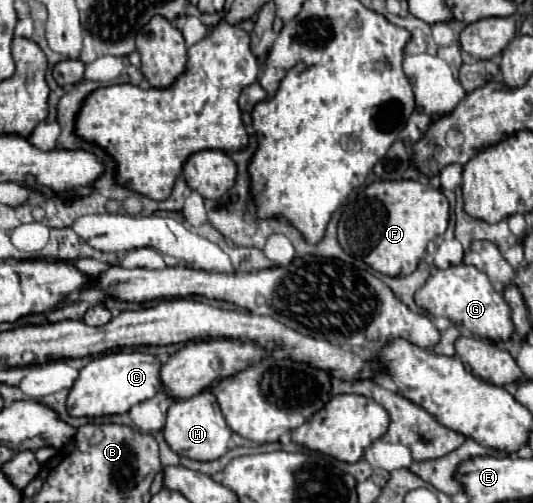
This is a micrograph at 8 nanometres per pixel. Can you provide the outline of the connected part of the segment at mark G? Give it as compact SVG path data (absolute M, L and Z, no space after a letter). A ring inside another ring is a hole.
M453 265L445 271L437 269L427 279L427 283L415 293L415 303L423 309L427 309L431 315L443 315L451 323L463 327L465 331L479 335L481 339L491 339L493 343L509 341L515 327L511 321L511 307L503 299L501 293L497 293L487 279L483 271L471 265Z

